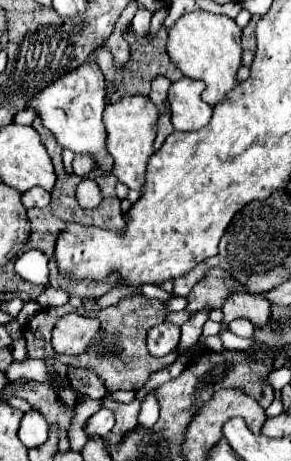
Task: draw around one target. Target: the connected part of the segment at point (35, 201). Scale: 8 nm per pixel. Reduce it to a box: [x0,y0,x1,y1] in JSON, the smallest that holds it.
[22,187,50,207]

